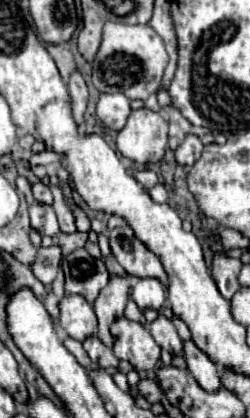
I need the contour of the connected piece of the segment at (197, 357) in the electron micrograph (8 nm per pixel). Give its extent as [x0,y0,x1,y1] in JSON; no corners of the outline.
[184,341,222,393]

